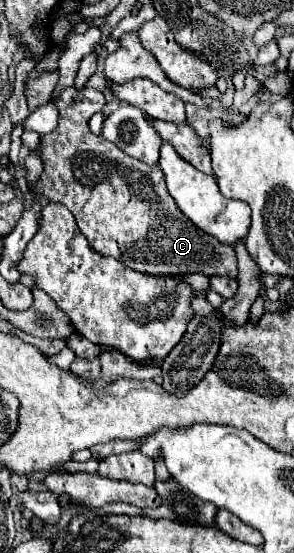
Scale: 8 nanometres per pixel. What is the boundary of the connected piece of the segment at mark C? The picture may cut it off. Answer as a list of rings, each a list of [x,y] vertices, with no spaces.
[[[65,87],[51,103],[59,109],[59,125],[55,131],[41,137],[37,147],[39,157],[43,157],[43,173],[39,183],[35,183],[35,193],[45,195],[53,203],[63,203],[73,213],[79,231],[89,241],[89,247],[101,255],[111,255],[123,261],[127,267],[147,273],[147,275],[183,275],[183,273],[203,273],[203,275],[223,275],[237,277],[237,259],[231,245],[215,241],[215,237],[197,229],[175,205],[173,197],[165,187],[165,175],[159,165],[145,165],[133,157],[121,153],[113,143],[105,141],[101,135],[89,131],[89,117],[105,107],[105,95],[93,87],[77,91]]]

